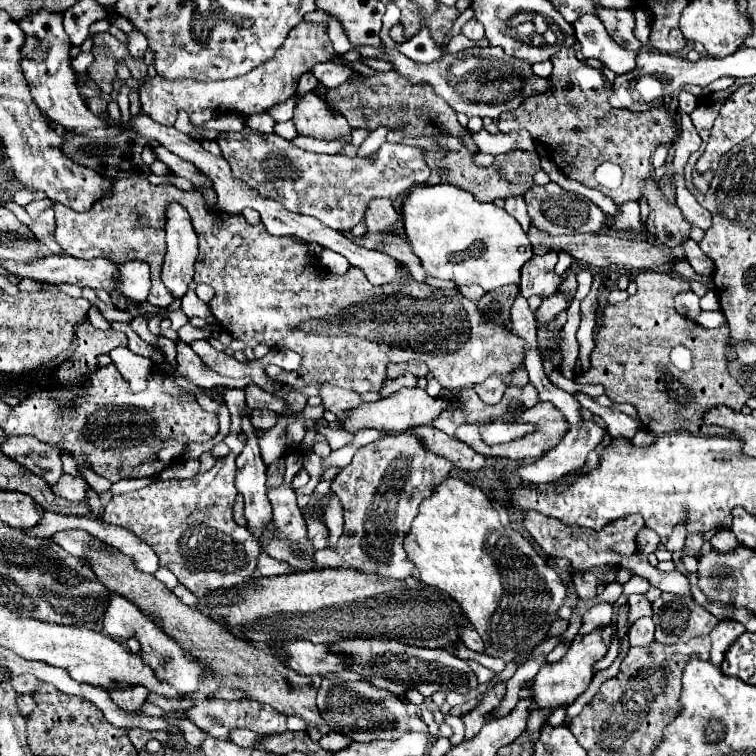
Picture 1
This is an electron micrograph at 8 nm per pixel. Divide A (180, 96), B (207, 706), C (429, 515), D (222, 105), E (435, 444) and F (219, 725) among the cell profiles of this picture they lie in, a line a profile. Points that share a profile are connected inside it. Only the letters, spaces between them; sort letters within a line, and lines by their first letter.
A D
B F
C
E

